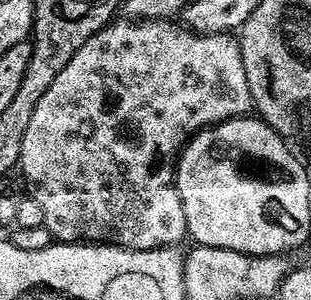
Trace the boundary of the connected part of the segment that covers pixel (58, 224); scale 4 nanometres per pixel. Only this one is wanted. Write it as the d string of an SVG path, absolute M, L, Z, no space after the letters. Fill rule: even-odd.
M120 18L94 34L62 66L58 78L50 82L50 90L42 94L38 106L34 106L34 114L30 114L30 126L26 126L22 146L20 147L20 163L18 172L24 175L27 195L42 210L44 227L50 230L53 241L61 244L114 244L130 250L154 250L155 248L170 248L179 245L180 239L188 236L186 226L186 210L182 210L182 198L176 185L176 166L178 157L185 144L197 132L220 124L223 120L234 120L245 115L247 108L253 107L253 85L246 78L246 66L242 62L240 41L232 34L214 34L204 36L201 32L193 32L184 27L183 23L167 20L129 20Z

